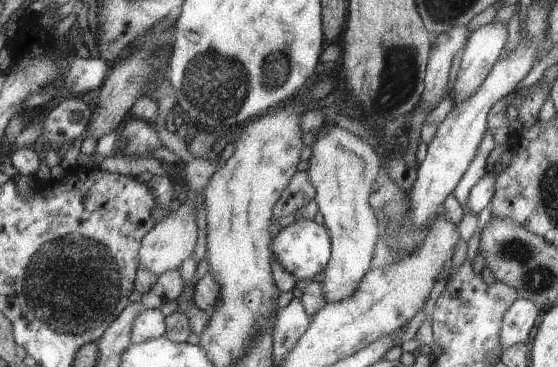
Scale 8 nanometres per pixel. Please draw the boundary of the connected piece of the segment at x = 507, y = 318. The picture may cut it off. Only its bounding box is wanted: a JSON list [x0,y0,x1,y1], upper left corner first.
[499,298,541,350]

